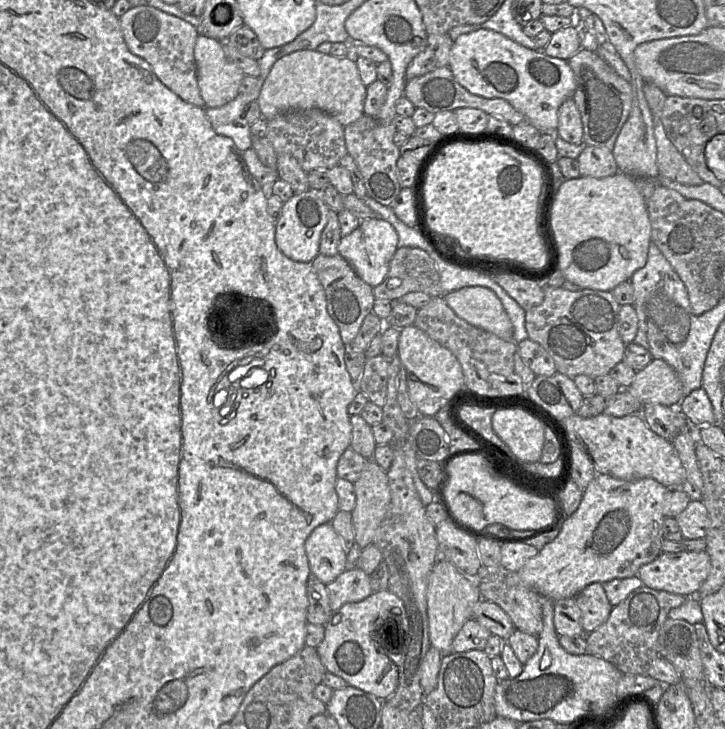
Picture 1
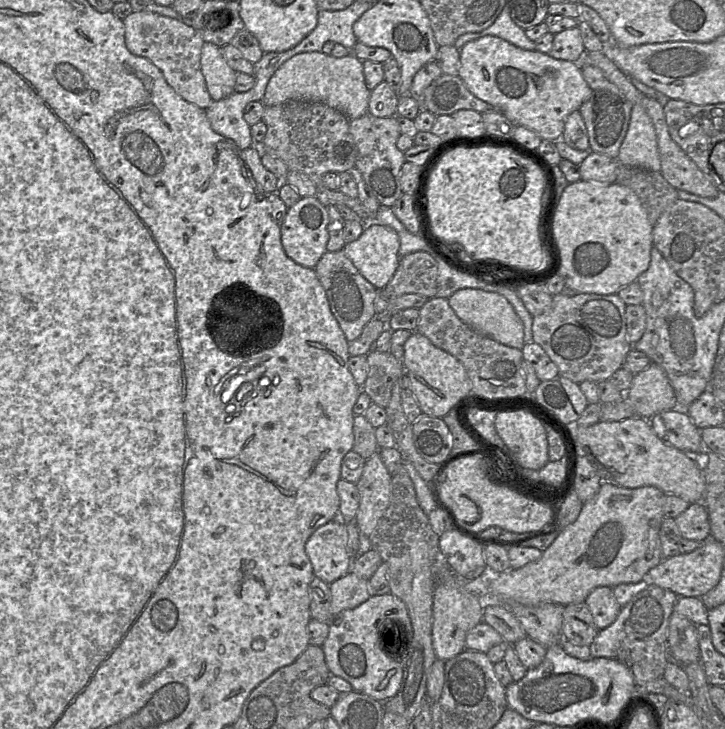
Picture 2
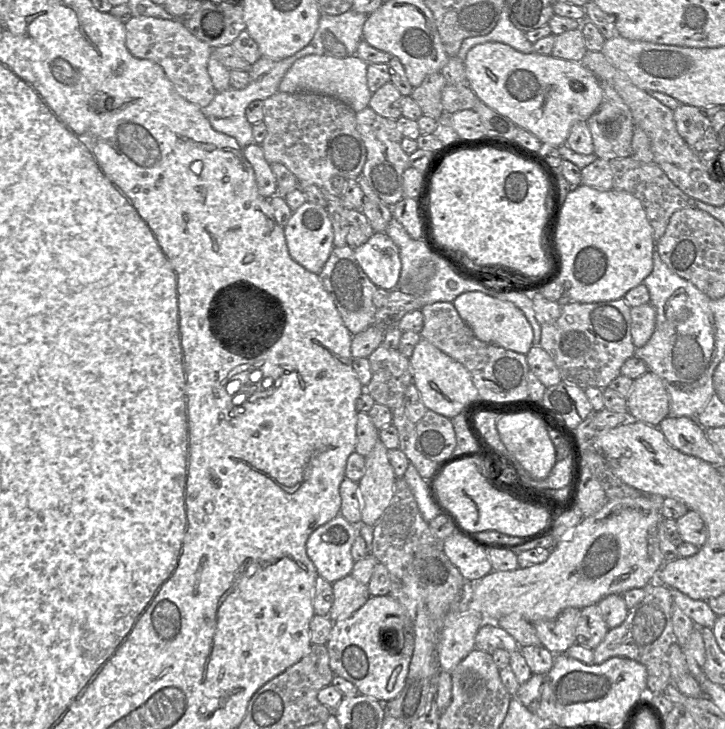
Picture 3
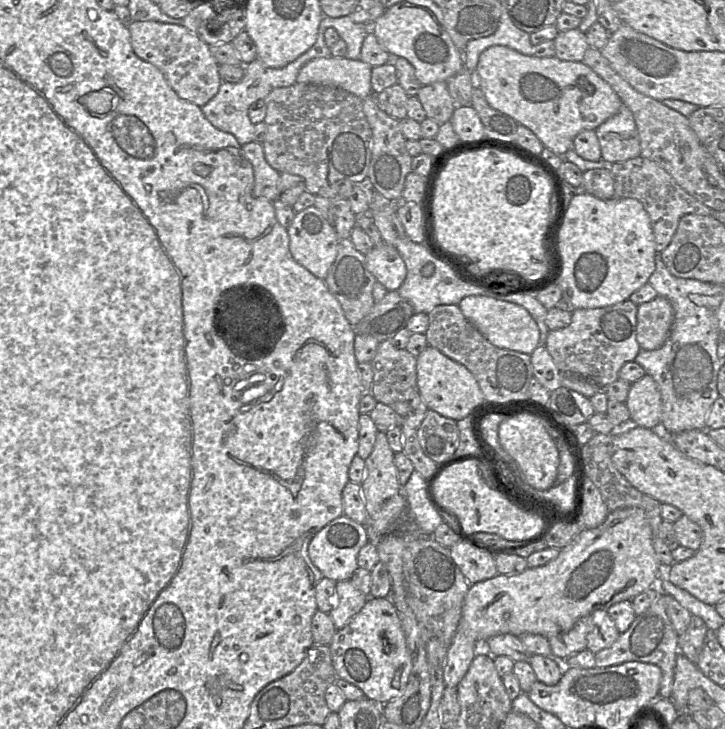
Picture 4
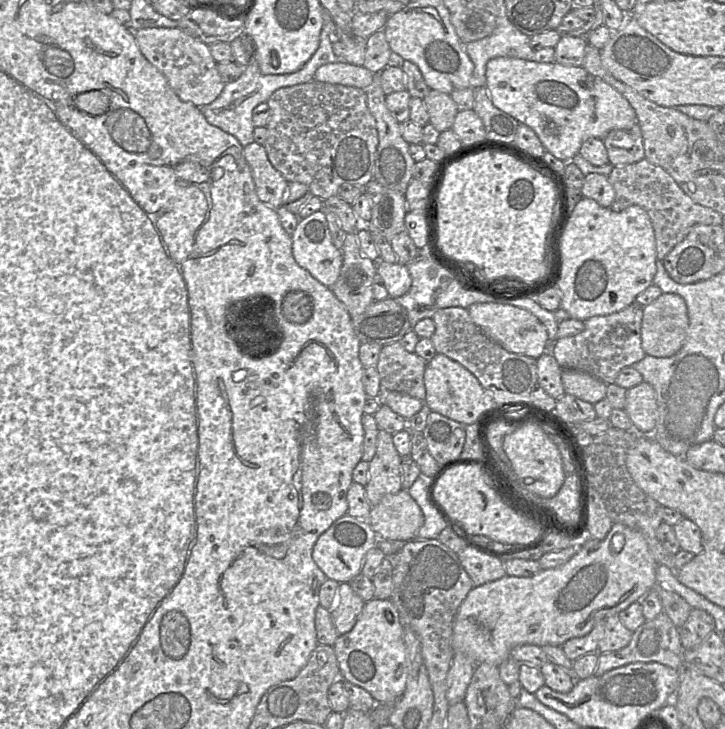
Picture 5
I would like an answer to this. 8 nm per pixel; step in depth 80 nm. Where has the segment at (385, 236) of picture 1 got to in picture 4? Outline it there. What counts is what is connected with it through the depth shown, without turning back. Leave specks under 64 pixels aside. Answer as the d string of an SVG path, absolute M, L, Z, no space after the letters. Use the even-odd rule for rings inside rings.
M387 243L376 245L365 255L370 273L388 291L397 291L403 284L407 269L398 250Z

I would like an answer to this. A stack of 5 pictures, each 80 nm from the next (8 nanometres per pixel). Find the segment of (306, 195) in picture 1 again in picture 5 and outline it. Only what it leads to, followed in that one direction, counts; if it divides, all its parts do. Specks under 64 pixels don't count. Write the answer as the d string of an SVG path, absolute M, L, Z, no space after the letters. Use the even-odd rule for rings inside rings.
M320 210L299 219L291 240L298 265L331 288L339 277L343 261L341 250L333 243L324 212Z

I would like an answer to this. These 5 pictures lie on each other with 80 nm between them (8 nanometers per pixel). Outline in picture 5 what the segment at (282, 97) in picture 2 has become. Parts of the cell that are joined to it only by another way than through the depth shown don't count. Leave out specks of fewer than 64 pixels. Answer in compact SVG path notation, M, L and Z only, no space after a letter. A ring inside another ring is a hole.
M347 62L324 64L314 74L315 81L353 86L363 90L371 84L372 79L373 73L370 70Z

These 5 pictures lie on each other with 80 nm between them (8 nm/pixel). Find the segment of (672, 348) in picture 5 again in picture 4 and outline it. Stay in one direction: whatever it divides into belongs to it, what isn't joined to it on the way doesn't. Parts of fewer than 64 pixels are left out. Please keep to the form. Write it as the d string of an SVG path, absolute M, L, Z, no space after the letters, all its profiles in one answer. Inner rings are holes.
M657 296L638 305L636 338L641 349L655 350L667 340L674 321L674 309L670 301Z

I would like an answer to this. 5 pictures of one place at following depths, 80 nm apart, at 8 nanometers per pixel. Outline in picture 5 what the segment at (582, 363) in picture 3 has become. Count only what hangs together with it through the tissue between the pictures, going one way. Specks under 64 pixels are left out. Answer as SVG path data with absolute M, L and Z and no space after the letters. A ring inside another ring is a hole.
M634 301L621 311L586 319L581 333L556 340L553 356L562 369L584 371L606 384L615 383L622 368L632 366L646 355L641 343L643 307Z

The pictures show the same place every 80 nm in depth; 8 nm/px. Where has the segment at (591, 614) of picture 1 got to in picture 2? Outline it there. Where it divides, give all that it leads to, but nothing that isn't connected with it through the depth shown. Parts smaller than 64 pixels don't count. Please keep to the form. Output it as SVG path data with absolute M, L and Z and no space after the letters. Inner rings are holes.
M599 586L593 589L584 603L588 606L598 630L611 625L621 610L612 588L607 586Z

